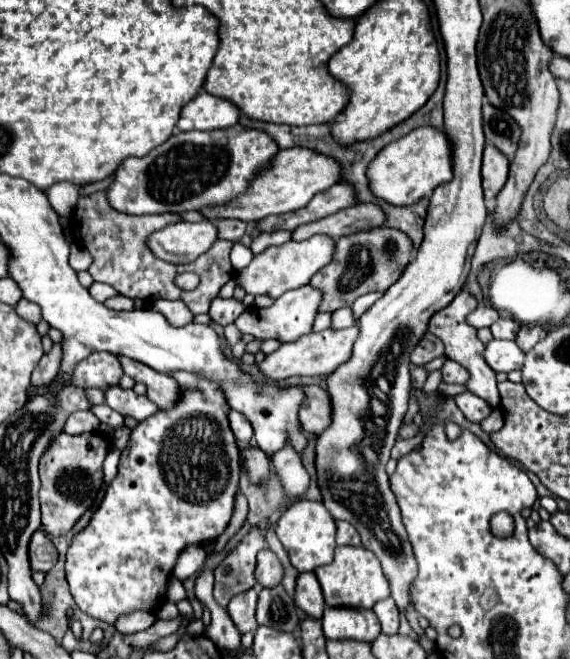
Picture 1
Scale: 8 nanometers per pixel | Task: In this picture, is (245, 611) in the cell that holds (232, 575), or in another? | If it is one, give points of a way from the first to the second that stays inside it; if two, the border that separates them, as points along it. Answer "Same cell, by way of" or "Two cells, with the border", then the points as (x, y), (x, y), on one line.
Two cells, with the border (226, 608), (228, 607), (228, 604), (231, 602), (231, 599), (235, 597), (235, 595), (239, 595), (239, 593), (244, 593), (248, 590), (257, 588)

